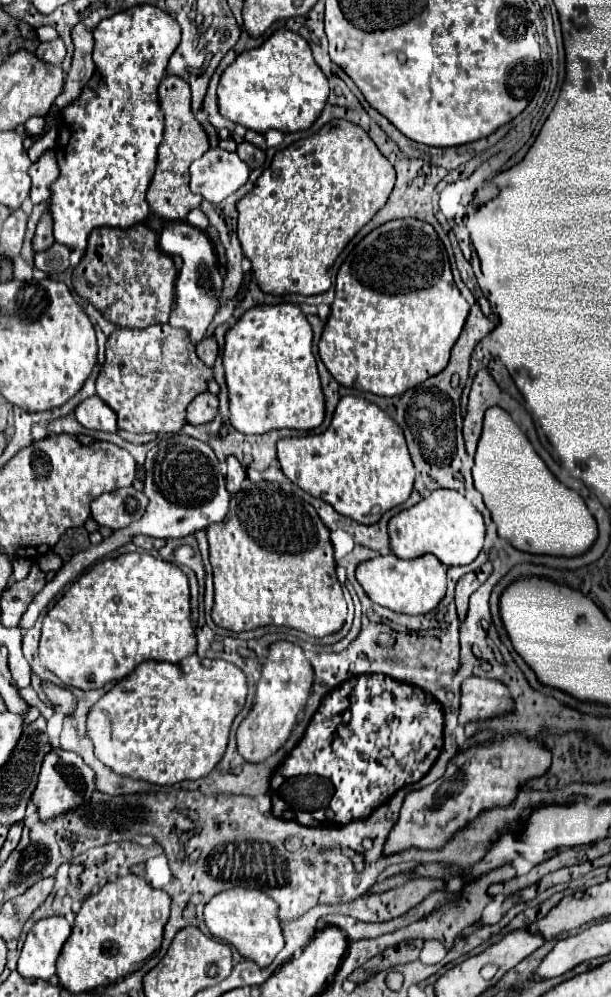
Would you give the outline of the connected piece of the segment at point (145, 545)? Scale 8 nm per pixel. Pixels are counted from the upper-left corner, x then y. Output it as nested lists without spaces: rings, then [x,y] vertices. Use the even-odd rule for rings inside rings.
[[[133,535],[131,539],[139,549],[145,549],[145,551],[151,551],[151,549],[161,549],[165,545],[163,539],[155,539],[155,537],[147,537],[147,535]]]

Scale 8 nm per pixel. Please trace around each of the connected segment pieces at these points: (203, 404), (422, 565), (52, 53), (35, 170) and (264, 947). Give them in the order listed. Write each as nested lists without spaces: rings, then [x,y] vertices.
[[[209,391],[199,393],[187,407],[187,423],[191,423],[191,425],[209,423],[215,419],[217,409],[219,409],[219,401],[213,393],[209,393]]]
[[[389,553],[385,557],[379,555],[375,559],[363,561],[357,567],[357,581],[377,605],[407,615],[421,615],[433,611],[443,599],[447,589],[445,565],[431,553],[425,553],[415,559],[399,559],[397,555]]]
[[[55,39],[51,43],[41,43],[35,51],[35,55],[45,61],[45,63],[51,63],[51,65],[61,65],[63,57],[65,57],[65,45],[61,39]]]
[[[49,149],[45,151],[31,167],[29,167],[29,175],[33,181],[31,187],[31,201],[33,203],[41,203],[41,201],[49,201],[49,185],[59,177],[59,165],[55,161],[55,153]]]
[[[237,887],[217,893],[217,897],[205,905],[205,925],[215,937],[229,941],[245,959],[255,961],[259,967],[267,967],[269,961],[273,961],[275,955],[283,949],[277,903],[259,889]]]

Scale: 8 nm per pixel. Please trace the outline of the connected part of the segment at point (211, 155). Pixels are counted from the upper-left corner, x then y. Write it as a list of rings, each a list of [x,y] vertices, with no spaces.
[[[211,147],[191,163],[191,191],[201,195],[213,205],[219,205],[225,197],[243,187],[249,179],[249,167],[221,147]]]

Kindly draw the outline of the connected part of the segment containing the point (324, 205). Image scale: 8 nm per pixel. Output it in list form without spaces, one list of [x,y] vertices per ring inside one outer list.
[[[345,119],[327,123],[319,133],[277,151],[271,165],[257,179],[255,187],[237,203],[237,235],[245,257],[253,265],[253,275],[257,277],[261,291],[273,295],[325,293],[331,287],[329,269],[333,267],[337,255],[387,203],[393,185],[393,165],[381,155],[373,139],[359,125]]]

